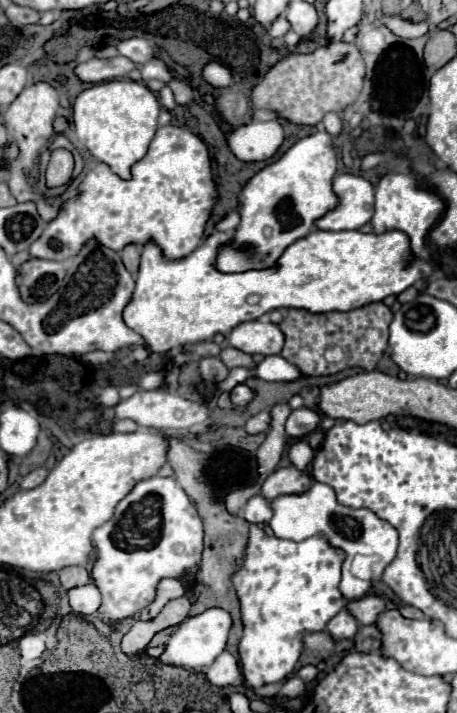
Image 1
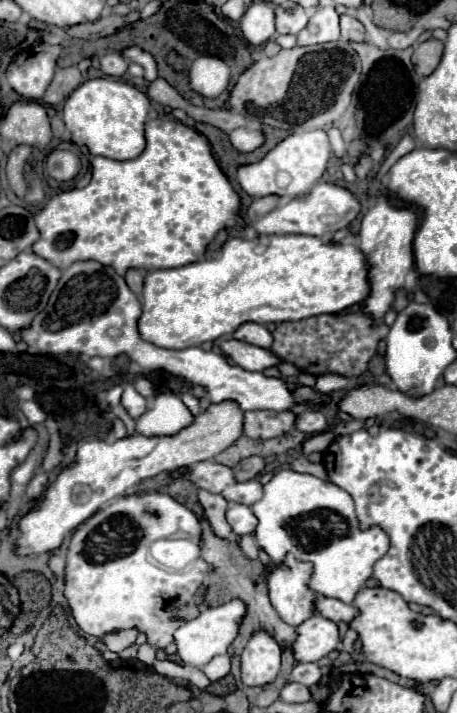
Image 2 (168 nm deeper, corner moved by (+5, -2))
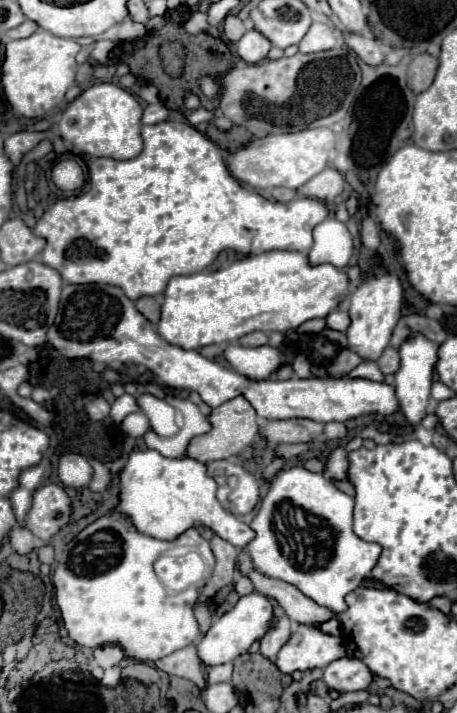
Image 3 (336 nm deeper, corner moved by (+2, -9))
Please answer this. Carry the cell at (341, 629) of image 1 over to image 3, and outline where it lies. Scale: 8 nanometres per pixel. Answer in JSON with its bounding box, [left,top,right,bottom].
[276,625,346,673]

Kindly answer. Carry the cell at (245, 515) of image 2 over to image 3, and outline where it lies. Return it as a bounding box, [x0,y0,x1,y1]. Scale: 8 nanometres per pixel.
[118,451,254,547]

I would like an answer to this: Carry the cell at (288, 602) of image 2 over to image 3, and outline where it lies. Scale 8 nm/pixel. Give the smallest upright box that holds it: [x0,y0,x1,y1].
[260,613,290,657]

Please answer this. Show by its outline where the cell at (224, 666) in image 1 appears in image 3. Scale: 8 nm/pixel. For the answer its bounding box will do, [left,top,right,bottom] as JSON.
[208,663,232,683]

